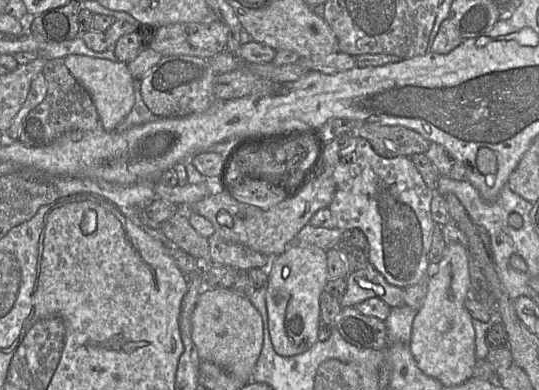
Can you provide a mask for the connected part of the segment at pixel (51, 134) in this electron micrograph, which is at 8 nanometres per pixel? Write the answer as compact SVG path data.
M63 58L47 60L42 74L47 82L47 94L44 100L23 119L18 137L20 143L30 147L43 147L67 132L103 130L91 96L72 76Z

